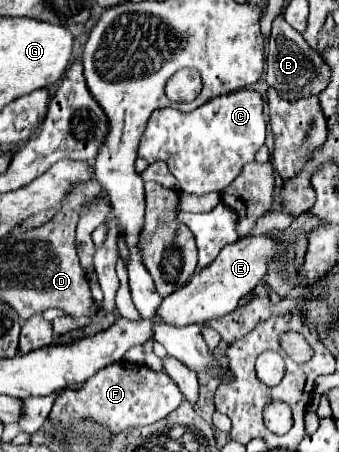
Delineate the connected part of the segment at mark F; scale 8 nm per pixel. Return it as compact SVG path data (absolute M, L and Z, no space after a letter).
M120 361L110 367L102 367L102 371L92 375L80 391L64 391L50 411L50 421L54 425L76 425L86 419L94 419L96 423L108 427L110 435L116 435L128 427L142 427L164 419L178 409L182 399L180 389L166 373L156 373L146 365L136 365L134 375L132 363Z

